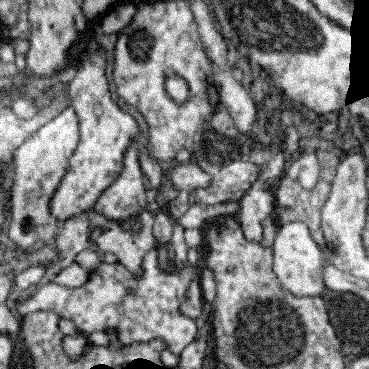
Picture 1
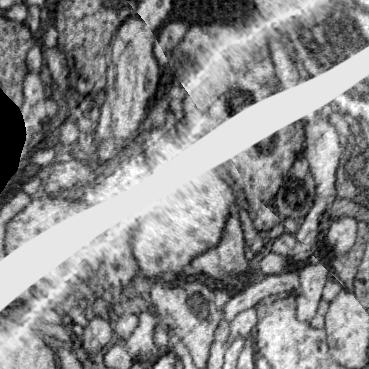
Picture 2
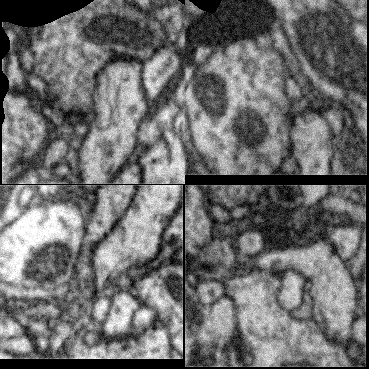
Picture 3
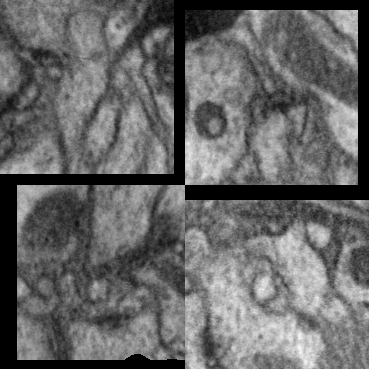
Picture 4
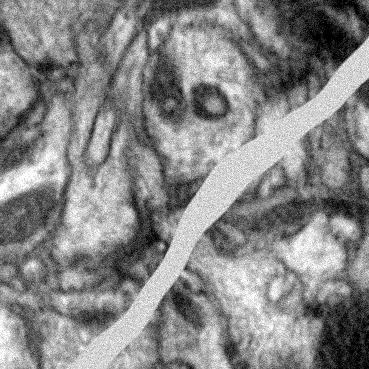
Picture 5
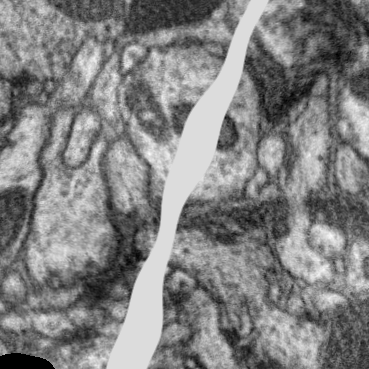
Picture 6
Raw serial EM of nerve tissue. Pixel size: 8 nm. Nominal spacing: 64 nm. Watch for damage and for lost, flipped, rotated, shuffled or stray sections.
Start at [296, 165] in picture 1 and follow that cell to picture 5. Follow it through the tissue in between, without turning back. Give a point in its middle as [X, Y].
[346, 229]

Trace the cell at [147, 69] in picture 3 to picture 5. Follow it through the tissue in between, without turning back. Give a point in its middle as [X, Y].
[123, 26]

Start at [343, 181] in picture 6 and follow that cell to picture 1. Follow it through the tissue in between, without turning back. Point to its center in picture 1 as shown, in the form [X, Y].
[344, 215]

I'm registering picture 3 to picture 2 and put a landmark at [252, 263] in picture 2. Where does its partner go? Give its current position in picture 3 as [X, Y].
[221, 237]

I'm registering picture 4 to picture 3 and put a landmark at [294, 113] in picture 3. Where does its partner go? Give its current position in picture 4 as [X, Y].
[254, 106]

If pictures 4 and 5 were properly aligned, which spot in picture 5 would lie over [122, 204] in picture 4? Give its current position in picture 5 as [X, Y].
[99, 200]

